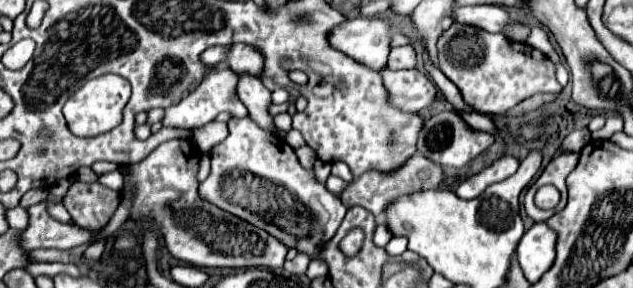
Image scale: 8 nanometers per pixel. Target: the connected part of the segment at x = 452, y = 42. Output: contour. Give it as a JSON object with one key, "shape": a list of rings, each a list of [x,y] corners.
{"shape":[[[453,24],[451,28],[447,28],[437,40],[437,60],[439,60],[441,72],[461,90],[463,100],[479,112],[505,114],[507,110],[517,106],[521,100],[525,100],[533,94],[561,92],[561,86],[555,78],[555,64],[545,54],[541,54],[539,50],[535,50],[527,44],[511,42],[501,34],[491,34],[491,32],[485,32],[485,30],[475,28],[475,26]]]}

